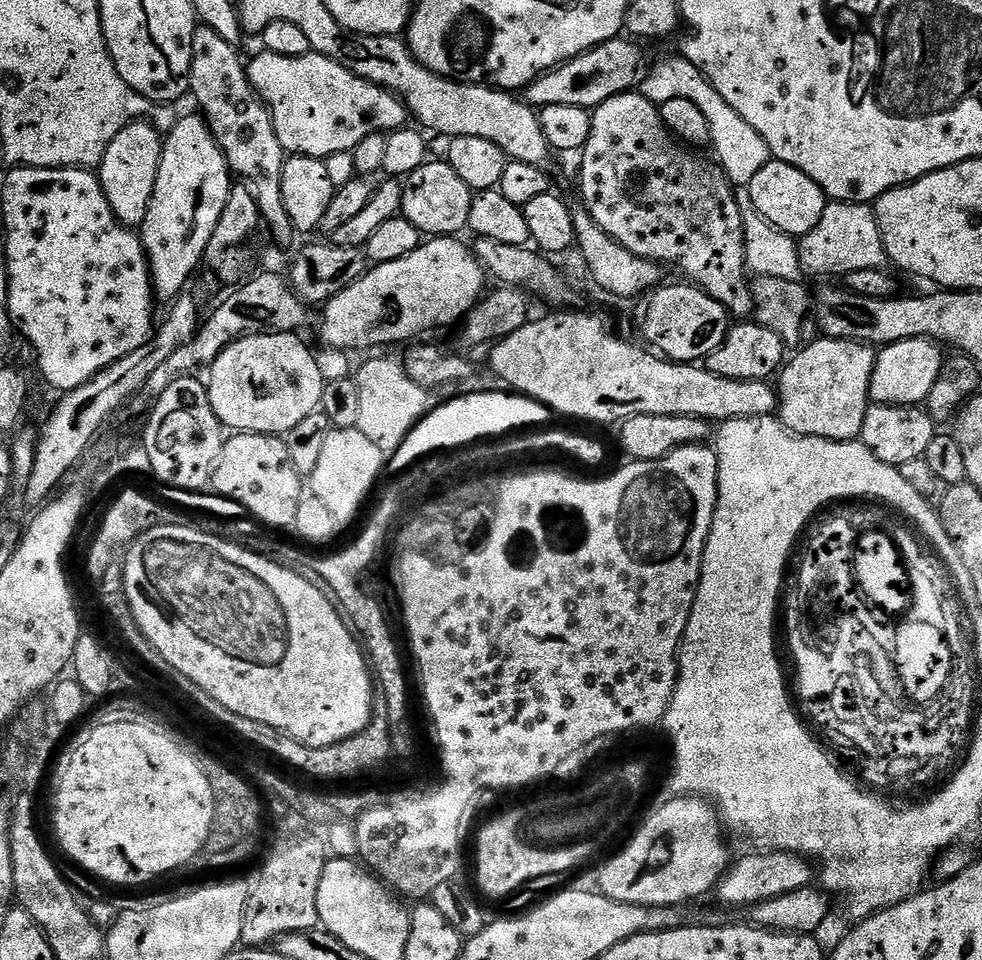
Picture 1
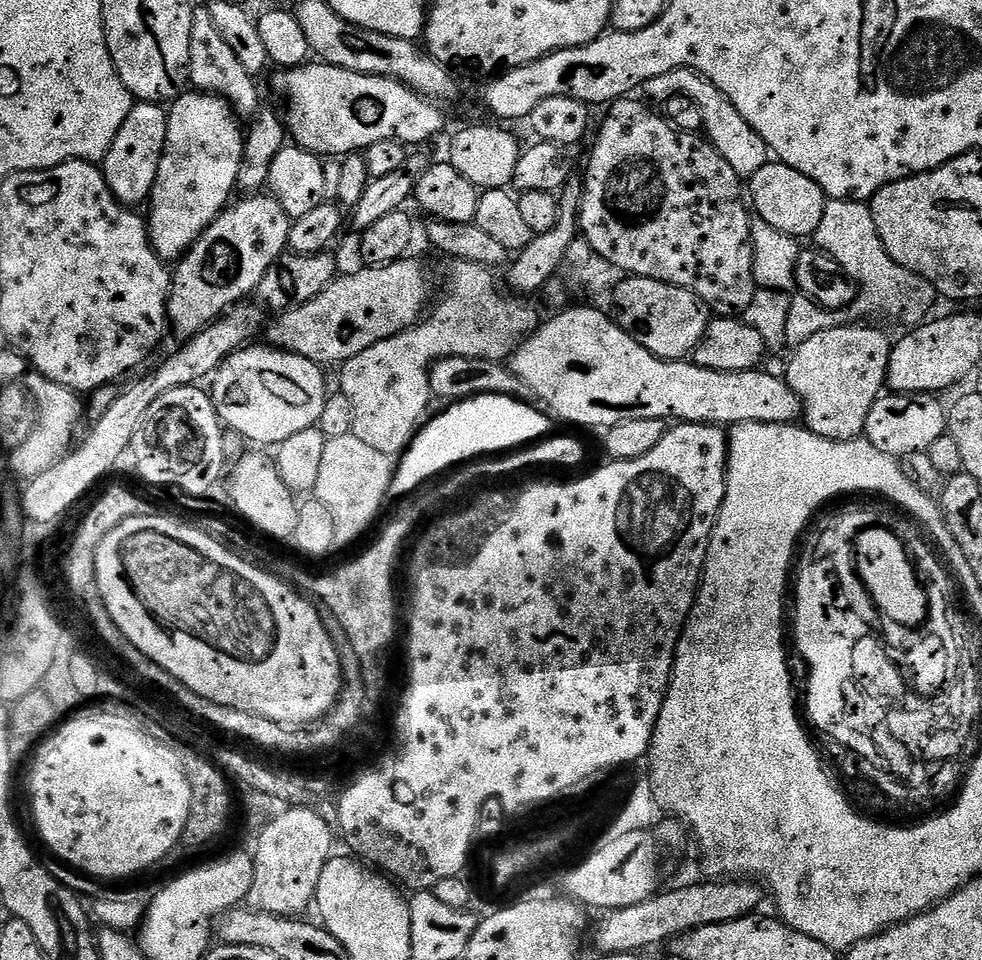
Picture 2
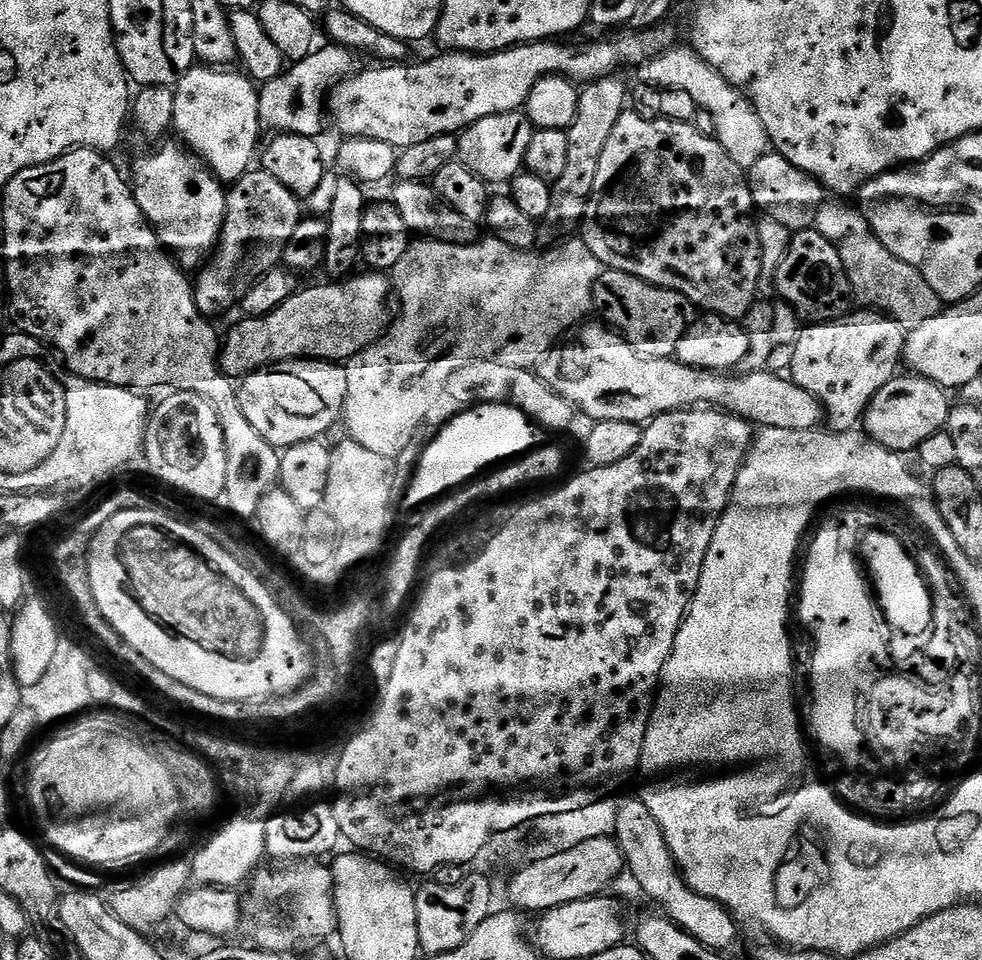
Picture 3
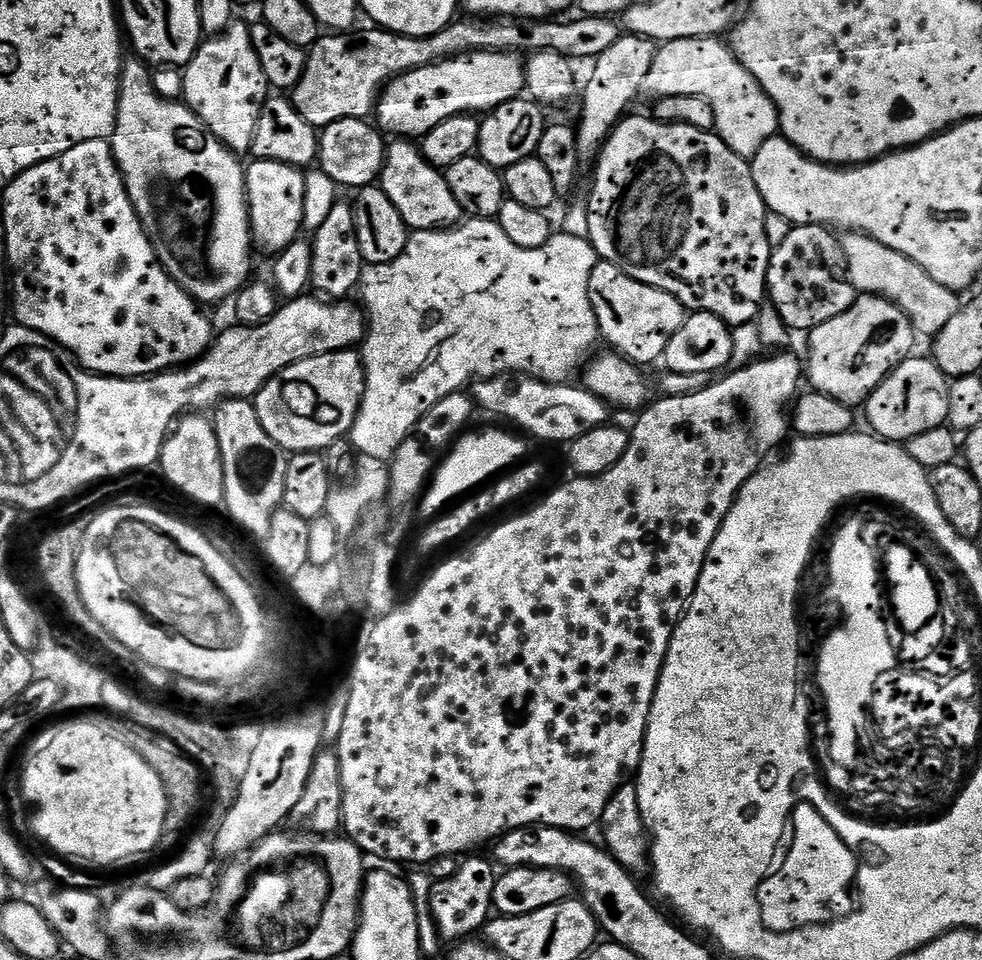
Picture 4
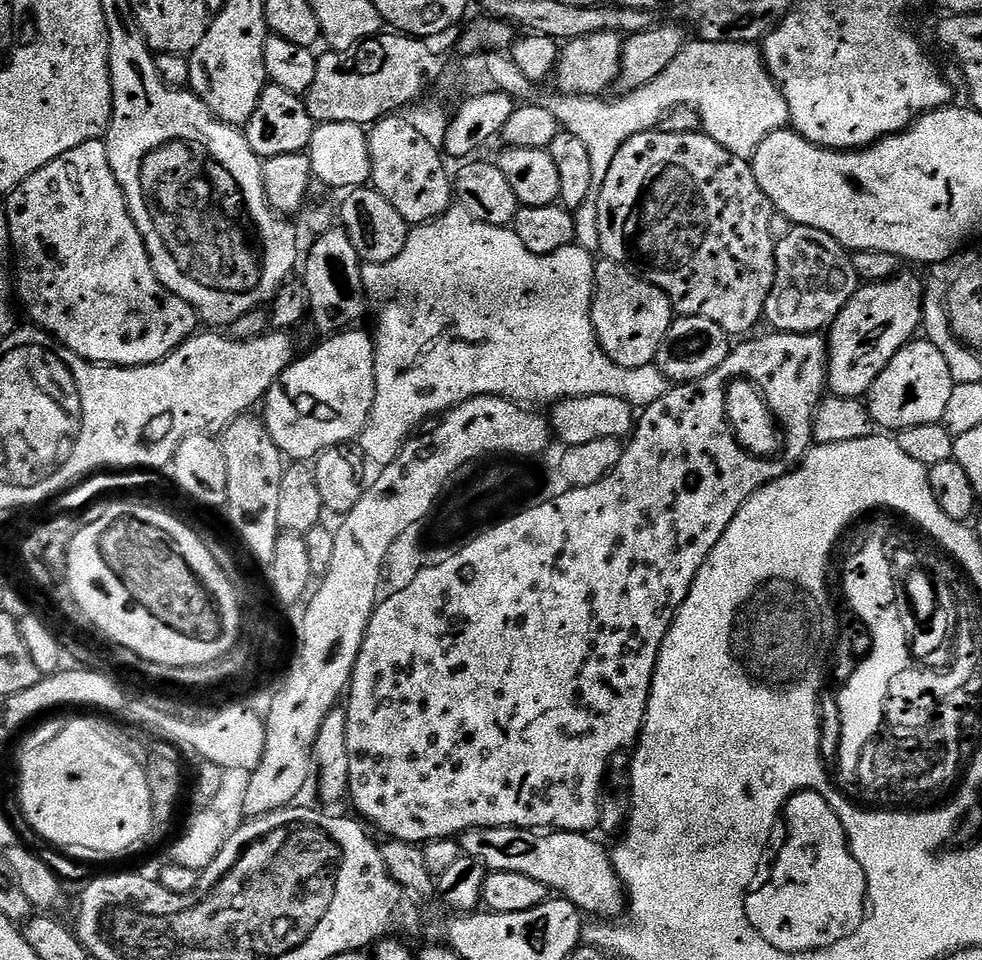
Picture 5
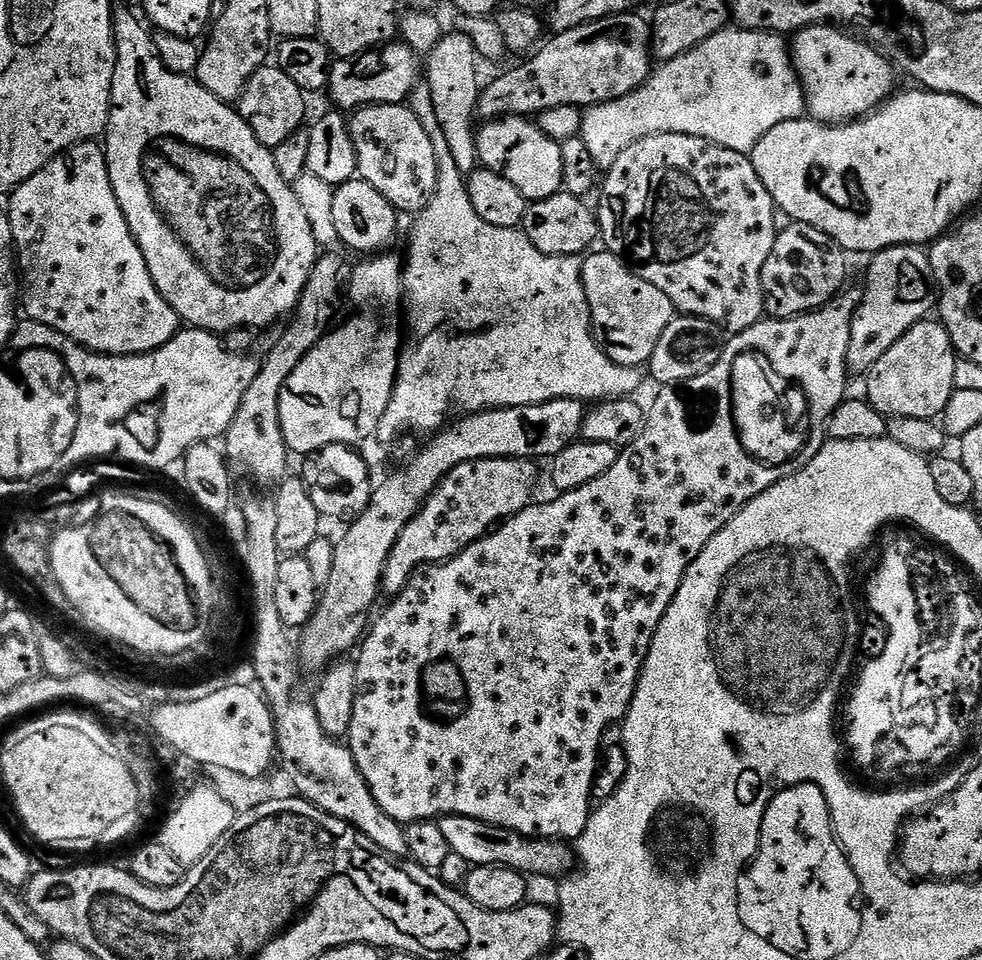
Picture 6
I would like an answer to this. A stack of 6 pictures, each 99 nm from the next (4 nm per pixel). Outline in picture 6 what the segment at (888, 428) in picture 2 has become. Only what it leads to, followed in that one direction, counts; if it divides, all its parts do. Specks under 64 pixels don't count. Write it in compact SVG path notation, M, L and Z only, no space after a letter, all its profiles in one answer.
M921 322L908 331L867 373L866 399L886 418L926 418L936 420L943 413L953 392L956 348L944 325L939 322Z

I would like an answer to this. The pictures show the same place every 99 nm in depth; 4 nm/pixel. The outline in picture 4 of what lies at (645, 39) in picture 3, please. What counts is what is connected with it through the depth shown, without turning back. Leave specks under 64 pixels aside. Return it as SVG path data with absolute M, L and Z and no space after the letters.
M474 52L467 56L452 56L449 60L437 60L435 64L415 68L406 74L395 76L384 85L374 109L375 123L392 138L422 138L430 130L434 130L438 122L446 122L446 118L487 114L498 106L517 99L525 91L524 66L525 61L514 52Z

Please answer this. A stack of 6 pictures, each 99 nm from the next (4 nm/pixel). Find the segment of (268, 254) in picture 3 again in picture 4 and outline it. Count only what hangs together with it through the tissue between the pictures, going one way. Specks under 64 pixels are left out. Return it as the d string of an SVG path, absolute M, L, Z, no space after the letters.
M253 159L244 169L244 185L248 195L248 214L252 221L252 238L257 249L277 254L291 246L301 235L300 227L304 224L304 199L308 196L308 184L304 181L305 173L299 168L270 162L269 160Z

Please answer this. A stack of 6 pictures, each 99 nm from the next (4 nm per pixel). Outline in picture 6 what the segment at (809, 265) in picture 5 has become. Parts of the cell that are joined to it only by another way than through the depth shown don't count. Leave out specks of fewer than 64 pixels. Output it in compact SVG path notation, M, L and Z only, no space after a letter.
M794 222L790 230L779 232L774 250L770 250L766 266L762 266L767 315L774 320L789 320L826 306L847 285L844 283L848 280L848 260L849 253L834 238L830 238L830 234L822 234L822 230L814 226Z

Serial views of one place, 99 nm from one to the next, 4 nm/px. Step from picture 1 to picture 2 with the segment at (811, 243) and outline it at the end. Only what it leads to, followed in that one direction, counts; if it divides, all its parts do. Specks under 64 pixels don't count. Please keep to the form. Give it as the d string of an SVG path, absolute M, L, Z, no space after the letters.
M829 199L823 205L820 221L814 233L815 247L820 251L830 254L830 258L834 258L834 262L838 262L840 269L852 279L852 283L856 285L858 291L856 300L851 306L850 314L837 314L831 309L819 307L812 302L809 296L801 296L794 294L790 296L790 312L788 312L788 321L786 325L786 342L789 347L795 348L802 345L807 339L814 337L824 330L843 328L846 325L852 325L856 322L856 318L864 318L860 316L885 316L888 320L897 320L900 324L908 324L904 326L919 326L933 315L932 307L938 301L938 293L936 288L925 276L921 276L919 272L910 270L906 266L902 266L898 262L894 262L894 258L890 258L890 254L884 249L882 238L876 229L876 223L872 217L871 207L867 203L859 200L833 200Z

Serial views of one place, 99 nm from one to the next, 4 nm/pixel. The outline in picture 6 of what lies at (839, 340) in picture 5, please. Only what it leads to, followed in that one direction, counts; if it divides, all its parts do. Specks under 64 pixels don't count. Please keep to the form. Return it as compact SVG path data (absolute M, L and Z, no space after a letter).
M903 244L897 248L883 248L882 251L875 253L871 257L872 265L868 268L868 285L862 288L862 295L860 298L860 305L856 307L856 312L852 315L852 329L850 330L850 346L848 347L848 367L853 373L861 372L861 374L867 373L872 369L875 364L884 354L886 350L890 350L890 346L894 346L894 342L898 342L898 338L902 338L904 335L911 330L915 324L927 321L928 316L933 315L934 309L937 307L940 298L940 289L934 278L934 266L930 266L930 258L928 257L927 251L923 247L915 244Z

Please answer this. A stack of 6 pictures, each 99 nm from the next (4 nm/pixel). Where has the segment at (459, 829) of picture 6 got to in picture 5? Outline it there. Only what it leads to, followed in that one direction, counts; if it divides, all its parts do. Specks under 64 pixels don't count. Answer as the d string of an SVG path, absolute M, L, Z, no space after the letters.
M471 828L471 830L469 830L468 832L460 833L460 835L458 837L459 842L460 842L461 853L463 853L463 855L465 855L465 856L472 856L472 857L474 857L474 859L480 860L481 863L483 863L485 865L488 872L513 872L514 874L526 874L526 878L534 878L534 882L542 882L544 884L545 888L551 890L553 893L555 893L555 895L557 897L564 897L569 902L576 904L577 907L580 909L581 913L587 914L588 916L590 914L592 916L616 916L616 917L612 917L612 918L623 917L626 912L626 889L625 889L625 886L624 886L623 882L620 881L620 875L618 875L616 872L616 867L614 866L614 862L612 861L611 851L609 851L609 849L607 847L604 849L603 846L600 845L598 841L591 840L592 838L593 837L591 835L588 835L588 834L585 834L582 832L561 832L559 830L544 831L544 830L537 830L535 828Z

